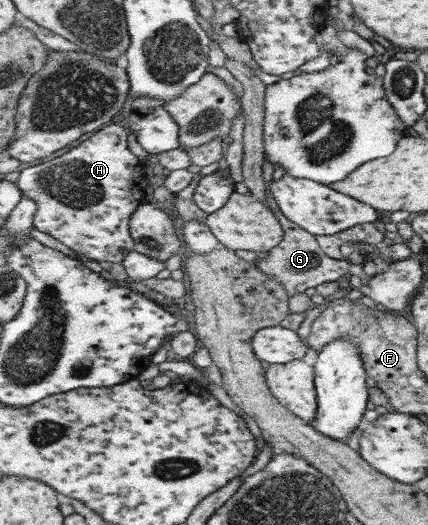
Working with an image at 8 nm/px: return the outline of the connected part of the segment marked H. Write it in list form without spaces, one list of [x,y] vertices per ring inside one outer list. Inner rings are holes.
[[[112,124],[103,131],[95,132],[87,143],[81,143],[79,147],[73,147],[71,151],[49,161],[23,169],[17,185],[21,188],[22,196],[34,199],[39,204],[34,217],[35,228],[56,237],[67,248],[89,256],[90,260],[123,264],[128,252],[135,250],[135,240],[130,232],[131,218],[135,210],[147,201],[145,189],[149,183],[143,183],[143,166],[141,159],[129,149],[127,129]]]

